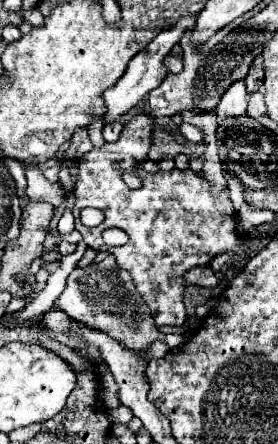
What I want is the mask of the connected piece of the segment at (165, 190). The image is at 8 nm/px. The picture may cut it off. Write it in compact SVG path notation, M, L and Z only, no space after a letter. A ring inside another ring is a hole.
M92 149L90 153L84 153L80 157L80 179L74 187L76 191L76 207L74 207L74 217L76 217L76 229L82 233L84 241L88 243L88 247L98 249L98 251L110 251L120 269L126 271L134 271L134 283L136 289L140 291L140 295L144 297L144 301L148 303L154 319L156 319L156 327L162 325L182 325L186 321L186 309L184 309L184 273L186 269L198 267L198 265L208 265L216 255L224 253L224 251L244 251L252 241L256 241L256 233L250 237L242 237L238 233L238 219L232 207L232 201L228 197L228 189L220 191L218 195L212 193L210 185L200 179L192 169L186 171L158 171L156 175L146 173L146 171L134 171L140 179L144 179L144 185L136 191L128 189L126 183L120 179L120 173L110 171L110 161L104 155L104 149ZM84 207L96 207L102 209L106 215L106 221L98 227L86 227L80 223L80 211ZM108 227L118 227L122 231L126 231L128 235L128 243L120 249L112 249L102 241L102 233Z

